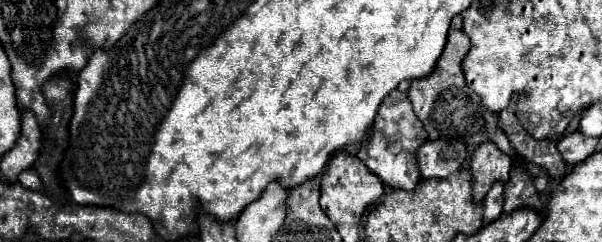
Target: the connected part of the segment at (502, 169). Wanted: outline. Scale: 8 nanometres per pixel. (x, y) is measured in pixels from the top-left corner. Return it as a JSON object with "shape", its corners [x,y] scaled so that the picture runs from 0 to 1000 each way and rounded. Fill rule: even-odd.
{"shape":[[[821,587],[797,595],[781,661],[781,702],[787,727],[787,826],[801,835],[817,752],[824,744],[841,752],[847,694],[850,694],[850,653],[831,628]]]}

